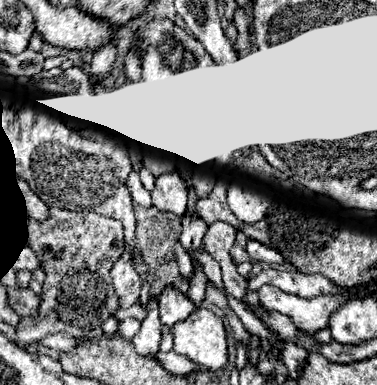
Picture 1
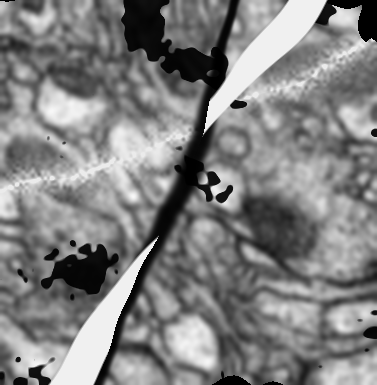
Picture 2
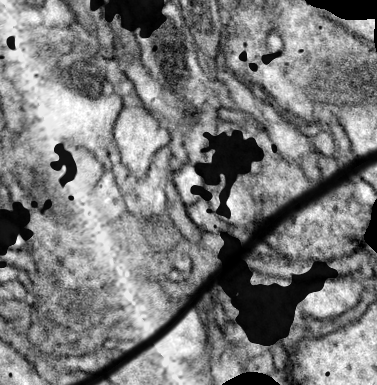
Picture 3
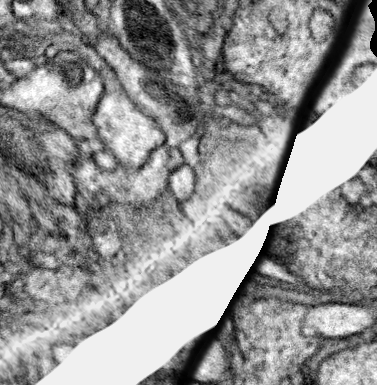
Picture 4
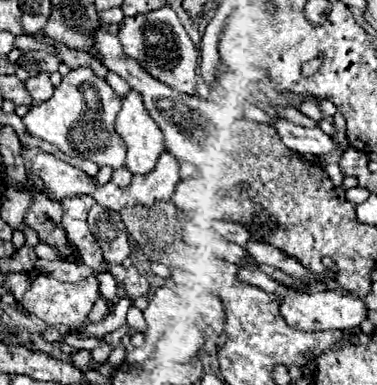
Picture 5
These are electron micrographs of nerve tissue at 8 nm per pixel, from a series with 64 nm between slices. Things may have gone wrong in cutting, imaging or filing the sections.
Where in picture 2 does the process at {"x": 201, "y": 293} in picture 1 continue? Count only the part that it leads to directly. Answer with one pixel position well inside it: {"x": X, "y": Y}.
{"x": 183, "y": 262}

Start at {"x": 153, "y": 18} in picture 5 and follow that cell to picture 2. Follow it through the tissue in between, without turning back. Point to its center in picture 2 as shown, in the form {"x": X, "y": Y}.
{"x": 185, "y": 89}

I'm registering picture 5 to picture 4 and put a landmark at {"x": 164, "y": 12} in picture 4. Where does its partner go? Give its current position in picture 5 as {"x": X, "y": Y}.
{"x": 176, "y": 27}

